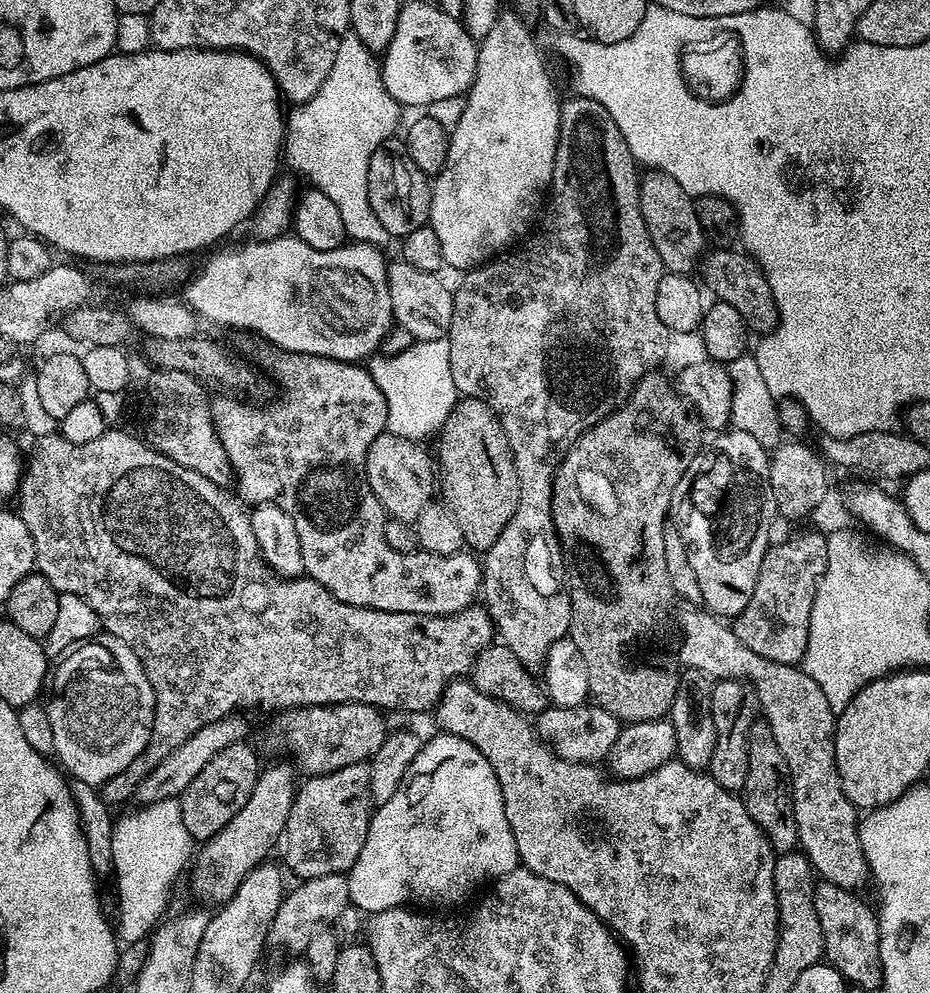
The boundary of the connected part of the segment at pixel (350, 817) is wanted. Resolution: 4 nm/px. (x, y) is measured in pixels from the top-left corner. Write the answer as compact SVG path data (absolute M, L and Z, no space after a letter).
M362 763L342 766L333 772L324 772L321 776L308 776L305 781L305 784L303 781L297 787L290 818L286 818L282 837L285 860L283 863L286 868L288 863L287 871L289 873L292 871L297 881L322 878L322 874L346 874L354 866L358 854L362 854L362 846L368 833L370 809L374 804L368 765Z

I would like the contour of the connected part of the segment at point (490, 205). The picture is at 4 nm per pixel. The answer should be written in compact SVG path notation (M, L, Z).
M515 10L501 11L497 16L494 26L479 41L476 54L476 80L466 93L462 118L456 123L456 127L451 129L448 142L448 157L444 163L444 168L440 175L435 177L432 184L432 215L430 217L430 227L434 234L438 234L438 242L442 242L442 258L445 265L450 269L471 270L480 267L481 264L493 259L497 254L503 253L516 239L527 237L533 227L532 219L537 216L542 208L542 201L546 196L546 189L552 182L552 171L556 161L556 147L560 137L560 100L556 96L556 88L552 85L552 80L548 77L548 68L544 65L544 60L540 57L540 52L536 49L536 40L532 37L532 32L528 29L529 21Z

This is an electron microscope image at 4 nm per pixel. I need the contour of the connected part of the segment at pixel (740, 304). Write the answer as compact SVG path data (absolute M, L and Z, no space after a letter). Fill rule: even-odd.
M720 246L712 251L709 251L702 260L702 272L704 268L703 287L707 291L709 288L716 300L721 300L730 306L734 306L734 310L738 310L738 314L742 314L742 318L750 322L750 328L753 333L767 334L775 332L776 323L779 322L780 315L776 309L774 294L768 285L768 278L759 264L743 250L728 252L732 250Z

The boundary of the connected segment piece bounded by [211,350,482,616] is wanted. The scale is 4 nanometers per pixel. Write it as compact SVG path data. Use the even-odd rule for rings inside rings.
M268 351L272 352L261 354L259 367L269 377L272 375L280 383L280 401L273 408L247 408L246 405L239 404L236 401L239 399L236 398L213 399L211 401L212 421L216 423L216 433L226 450L228 461L232 463L235 487L240 487L240 492L249 500L249 505L276 504L283 512L290 514L290 522L294 522L294 530L298 530L305 573L311 579L319 582L326 590L330 590L334 594L334 598L338 598L344 604L353 604L359 608L373 608L383 612L405 612L406 614L422 614L423 616L452 616L456 612L462 611L463 608L473 607L475 600L472 599L475 596L477 599L482 592L482 564L475 555L463 551L455 552L452 556L439 557L433 552L423 550L417 550L410 554L398 554L394 550L390 550L390 546L386 546L386 538L384 537L386 513L364 479L366 454L370 450L374 438L385 435L387 429L387 402L378 386L375 385L369 369L356 362L331 360L325 356L311 356L305 352Z

